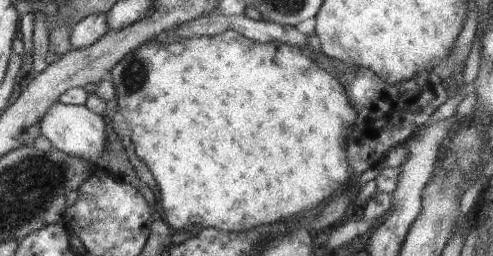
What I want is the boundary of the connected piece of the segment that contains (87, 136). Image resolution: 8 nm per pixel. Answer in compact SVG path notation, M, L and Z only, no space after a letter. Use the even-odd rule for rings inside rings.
M57 101L48 108L40 120L41 136L47 138L57 150L68 156L80 156L96 167L98 159L106 150L106 124L103 116L94 114L85 105L66 105Z

